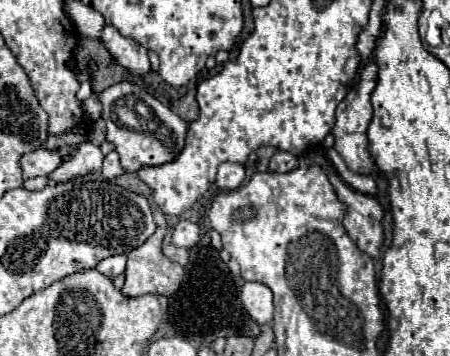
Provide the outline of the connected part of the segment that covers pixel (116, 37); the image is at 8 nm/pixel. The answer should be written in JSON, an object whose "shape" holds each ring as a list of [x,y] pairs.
{"shape":[[[105,26],[103,42],[105,42],[105,48],[111,52],[111,56],[121,66],[129,68],[133,74],[143,76],[149,72],[147,50],[139,42],[121,36],[121,32],[115,26]]]}

